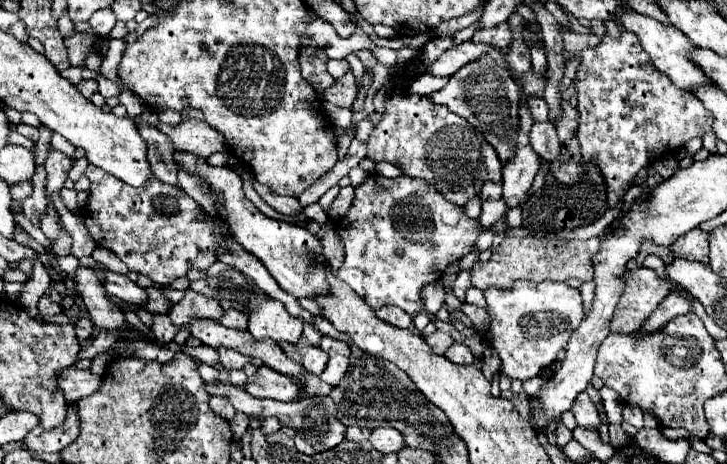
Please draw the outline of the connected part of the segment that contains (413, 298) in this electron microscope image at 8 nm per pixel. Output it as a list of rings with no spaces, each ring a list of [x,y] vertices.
[[[369,175],[357,189],[351,209],[345,217],[337,221],[337,233],[345,247],[345,259],[341,269],[335,273],[343,283],[347,283],[359,297],[363,297],[373,311],[385,305],[397,305],[409,315],[423,311],[421,289],[441,279],[445,269],[461,261],[467,253],[475,251],[477,237],[481,235],[479,219],[471,219],[465,207],[447,201],[433,185],[421,179],[401,175],[397,179],[387,179],[381,175]]]

